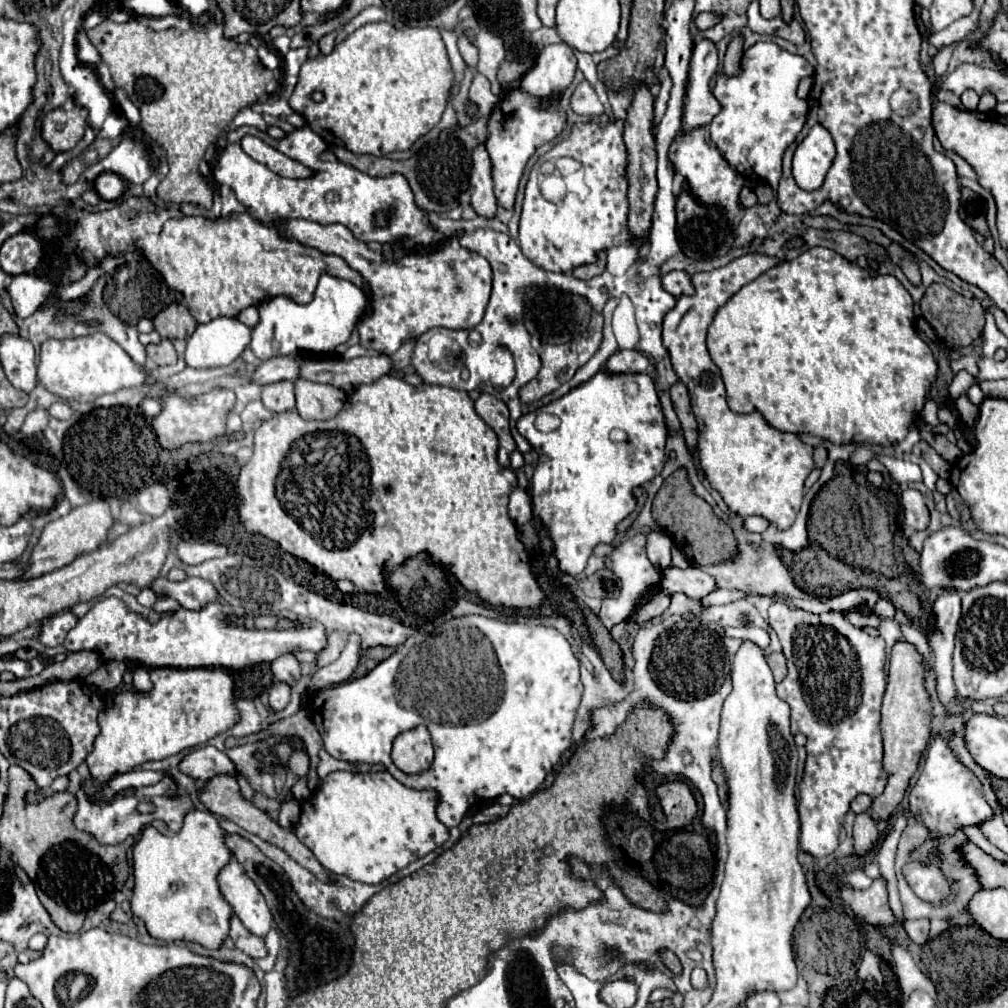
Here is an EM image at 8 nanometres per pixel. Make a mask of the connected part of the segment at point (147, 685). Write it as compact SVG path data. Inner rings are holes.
M139 666L139 668L133 672L133 690L135 690L135 692L143 692L143 694L151 692L151 678L149 678L147 668Z

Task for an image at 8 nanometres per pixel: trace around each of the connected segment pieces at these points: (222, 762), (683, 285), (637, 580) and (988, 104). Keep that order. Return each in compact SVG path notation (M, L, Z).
M207 744L183 756L179 762L179 770L183 770L183 774L191 774L191 778L195 780L209 780L215 774L233 772L235 764L215 746Z
M669 272L663 276L663 288L673 294L675 298L683 296L683 294L695 294L691 276L687 272Z
M635 534L633 538L627 538L621 546L617 546L607 558L605 564L609 570L615 572L617 586L619 586L619 594L613 593L603 599L603 606L599 612L599 620L603 622L603 626L607 630L611 630L615 624L627 620L635 608L635 604L639 604L639 600L647 598L653 594L655 588L659 588L661 583L661 572L649 561L645 554L645 534Z
M987 90L985 94L981 94L981 100L979 100L977 110L979 110L979 112L989 112L989 110L993 110L993 108L995 108L995 104L997 104L995 94L993 94L991 90Z

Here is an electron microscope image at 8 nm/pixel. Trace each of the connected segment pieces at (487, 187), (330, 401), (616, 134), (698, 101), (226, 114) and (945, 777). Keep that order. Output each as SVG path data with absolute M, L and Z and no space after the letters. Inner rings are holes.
M477 146L473 152L473 168L469 178L471 206L483 218L493 218L497 212L497 200L493 194L491 180L491 162L485 146Z
M299 378L295 380L295 400L297 400L297 410L303 418L327 420L337 416L347 396L343 390L335 386L317 384L317 382Z
M615 118L605 126L599 126L595 122L573 124L571 134L555 144L555 148L539 156L529 174L523 212L519 220L519 246L523 254L527 254L527 258L531 258L531 262L535 262L535 266L543 270L573 272L573 268L577 266L597 262L597 254L611 248L613 244L629 244L633 248L639 248L641 240L635 238L627 226L628 162L629 154L623 142L621 118ZM561 156L571 156L579 160L583 164L583 170L571 173L571 189L561 204L553 204L545 200L539 192L537 170L545 160Z
M703 38L695 44L691 58L687 100L683 106L685 128L707 126L719 114L721 104L715 100L709 88L709 80L715 74L715 70L717 70L717 46Z
M135 18L125 24L117 24L111 20L101 22L93 30L87 30L89 40L99 50L103 62L107 64L113 82L127 90L131 102L141 112L141 128L149 134L155 142L165 148L169 174L159 184L157 194L165 202L191 202L211 210L213 206L213 190L199 174L199 162L205 156L205 150L213 146L227 126L233 122L235 114L253 102L257 102L265 94L265 86L273 78L273 72L265 68L257 56L257 50L247 42L241 44L235 38L227 38L223 34L223 24L213 24L209 28L189 28L189 30L161 30L155 32ZM151 80L157 80L161 86L151 86Z
M937 738L929 744L927 762L921 778L909 794L909 810L919 824L925 824L931 834L951 834L965 824L981 824L993 816L993 808L981 796L979 780L953 756L947 740Z

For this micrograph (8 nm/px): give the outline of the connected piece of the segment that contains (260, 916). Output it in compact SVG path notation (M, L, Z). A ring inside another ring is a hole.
M231 860L227 866L223 866L223 870L219 870L217 882L223 898L231 902L243 926L257 936L265 936L273 924L271 910L267 908L263 894L245 874L245 870L235 860Z

